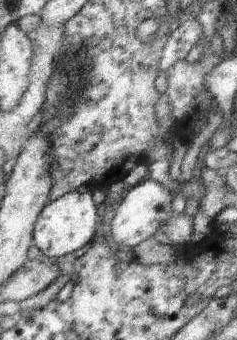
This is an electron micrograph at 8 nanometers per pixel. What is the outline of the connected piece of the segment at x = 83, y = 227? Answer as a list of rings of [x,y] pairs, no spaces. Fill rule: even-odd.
[[[73,191],[61,198],[51,201],[38,214],[32,232],[33,245],[40,249],[41,254],[52,259],[58,259],[67,254],[74,254],[76,250],[86,246],[98,230],[98,207],[94,204],[91,192],[82,194]]]

